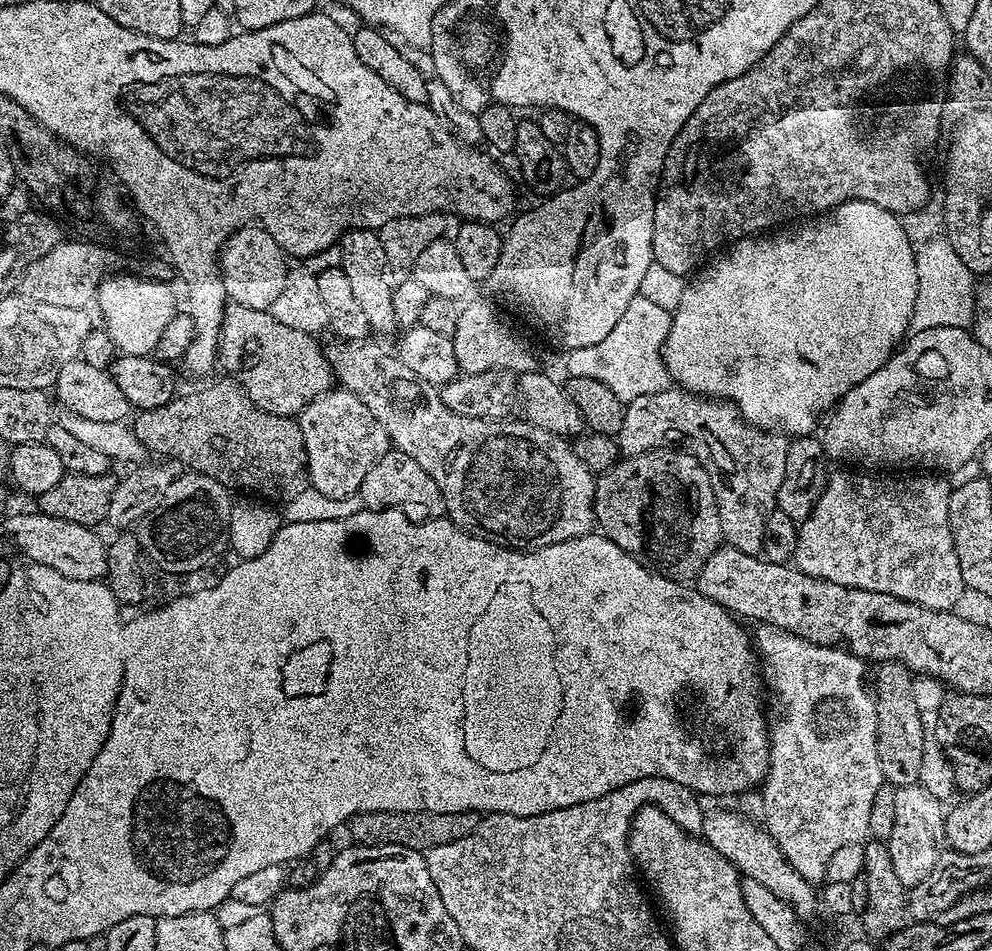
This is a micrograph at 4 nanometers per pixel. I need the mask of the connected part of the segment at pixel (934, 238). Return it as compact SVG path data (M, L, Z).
M939 211L906 212L900 216L900 224L906 230L908 240L912 244L912 251L916 254L916 301L912 311L913 329L921 328L968 328L974 319L974 288L972 292L972 280L974 273L968 269L966 262L954 254L954 246L950 246L947 236L942 231L942 216Z

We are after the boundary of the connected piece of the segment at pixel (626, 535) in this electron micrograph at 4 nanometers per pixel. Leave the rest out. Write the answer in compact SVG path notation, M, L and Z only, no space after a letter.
M666 447L637 456L624 456L601 471L595 481L593 514L599 535L614 542L614 546L626 550L626 554L652 571L673 578L695 577L704 565L705 558L714 549L721 547L719 506L715 490L712 489L710 475L691 452Z

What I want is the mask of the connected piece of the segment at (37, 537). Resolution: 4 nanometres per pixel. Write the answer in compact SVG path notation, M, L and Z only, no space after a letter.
M33 510L10 517L4 524L4 532L12 539L13 546L25 556L25 561L50 566L50 570L58 570L58 574L75 580L105 575L105 545L100 545L99 538L92 533L95 531L87 524L50 518L39 510Z

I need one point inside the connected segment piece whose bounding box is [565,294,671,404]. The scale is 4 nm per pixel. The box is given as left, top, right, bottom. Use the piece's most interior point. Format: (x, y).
(629, 361)

